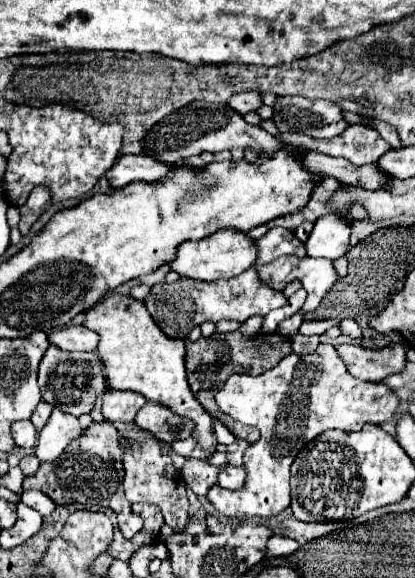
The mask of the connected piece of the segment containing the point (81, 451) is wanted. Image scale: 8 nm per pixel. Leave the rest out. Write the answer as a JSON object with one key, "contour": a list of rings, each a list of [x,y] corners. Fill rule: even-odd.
{"contour":[[[110,421],[92,423],[88,429],[74,439],[60,459],[52,463],[40,463],[38,471],[24,479],[24,491],[38,489],[46,493],[56,505],[68,503],[84,503],[84,505],[100,505],[110,507],[118,515],[118,527],[124,537],[134,537],[142,529],[142,519],[130,511],[130,503],[124,497],[122,487],[124,471],[122,471],[122,451],[118,445],[116,427]]]}

